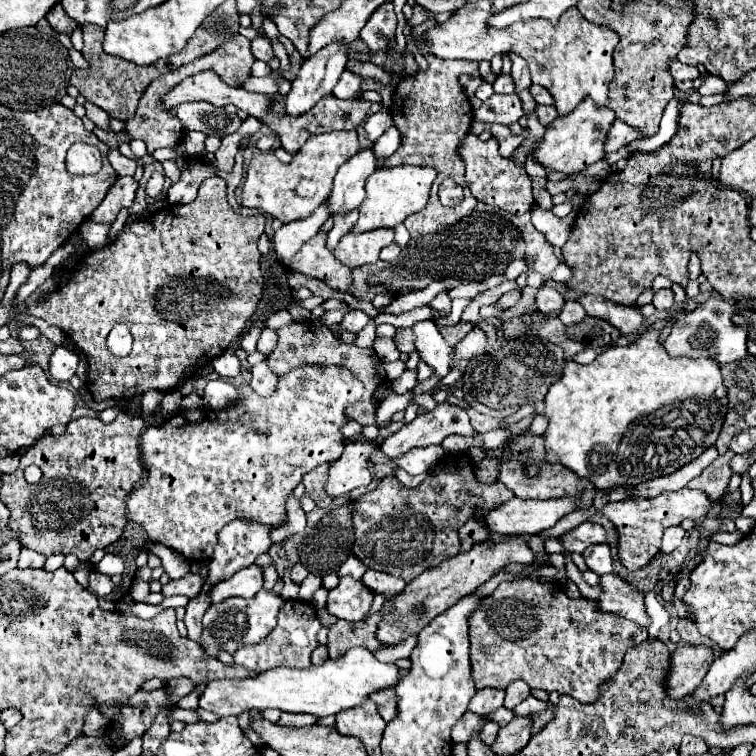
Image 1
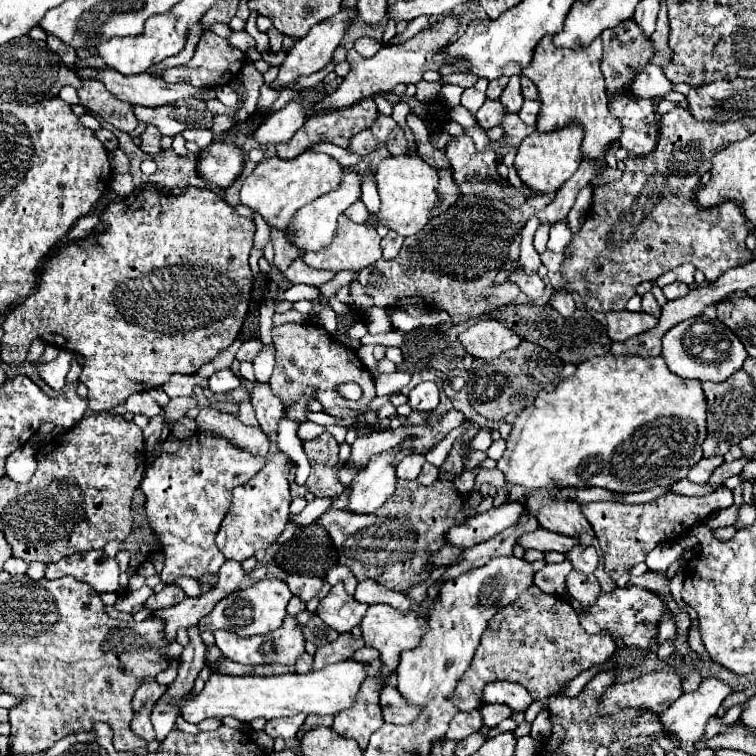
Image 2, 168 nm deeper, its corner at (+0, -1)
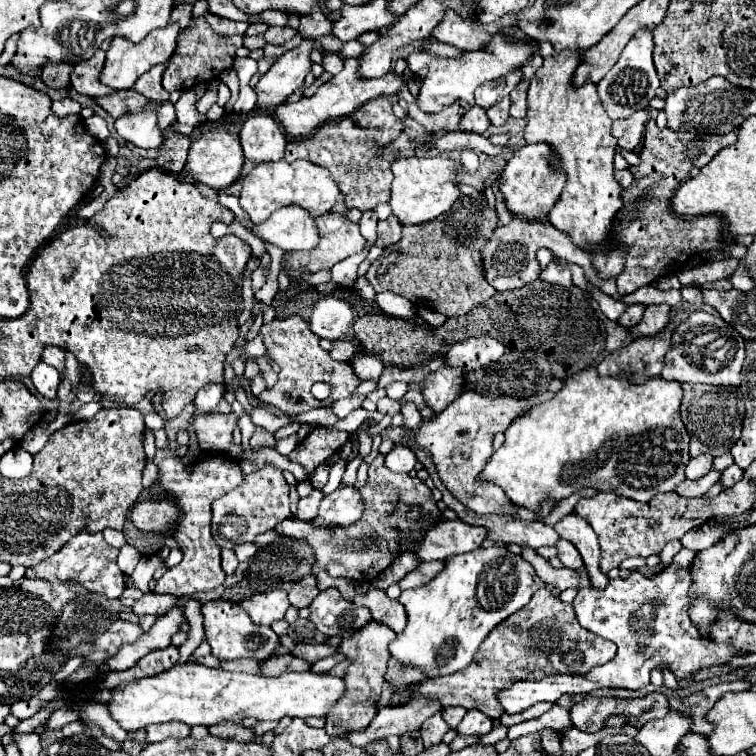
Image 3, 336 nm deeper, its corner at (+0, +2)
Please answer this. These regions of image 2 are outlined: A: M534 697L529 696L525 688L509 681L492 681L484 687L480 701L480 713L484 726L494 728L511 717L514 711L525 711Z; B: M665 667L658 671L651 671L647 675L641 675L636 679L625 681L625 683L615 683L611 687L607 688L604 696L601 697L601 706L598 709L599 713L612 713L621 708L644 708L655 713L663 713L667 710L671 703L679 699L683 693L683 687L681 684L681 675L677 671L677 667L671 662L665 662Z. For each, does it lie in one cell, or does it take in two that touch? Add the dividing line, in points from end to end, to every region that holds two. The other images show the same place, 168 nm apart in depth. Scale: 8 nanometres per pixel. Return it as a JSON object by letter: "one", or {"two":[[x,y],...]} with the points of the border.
{"A":{"two":[[480,706],[501,702],[513,711]]},"B":"one"}

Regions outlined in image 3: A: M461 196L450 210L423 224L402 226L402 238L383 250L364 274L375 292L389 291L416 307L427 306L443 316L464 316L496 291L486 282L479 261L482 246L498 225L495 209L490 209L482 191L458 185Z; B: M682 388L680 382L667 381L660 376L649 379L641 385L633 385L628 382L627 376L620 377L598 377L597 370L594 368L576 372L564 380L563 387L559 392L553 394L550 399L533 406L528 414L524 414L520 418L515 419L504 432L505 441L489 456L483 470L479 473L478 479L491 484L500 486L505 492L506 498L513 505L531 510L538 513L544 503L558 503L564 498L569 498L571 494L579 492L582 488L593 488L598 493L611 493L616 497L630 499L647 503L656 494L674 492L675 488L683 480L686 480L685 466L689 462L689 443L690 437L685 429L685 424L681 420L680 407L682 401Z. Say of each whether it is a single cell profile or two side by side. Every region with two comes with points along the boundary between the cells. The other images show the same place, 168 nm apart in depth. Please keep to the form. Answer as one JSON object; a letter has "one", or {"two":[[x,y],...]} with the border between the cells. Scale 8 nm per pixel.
{"A":"one","B":"one"}

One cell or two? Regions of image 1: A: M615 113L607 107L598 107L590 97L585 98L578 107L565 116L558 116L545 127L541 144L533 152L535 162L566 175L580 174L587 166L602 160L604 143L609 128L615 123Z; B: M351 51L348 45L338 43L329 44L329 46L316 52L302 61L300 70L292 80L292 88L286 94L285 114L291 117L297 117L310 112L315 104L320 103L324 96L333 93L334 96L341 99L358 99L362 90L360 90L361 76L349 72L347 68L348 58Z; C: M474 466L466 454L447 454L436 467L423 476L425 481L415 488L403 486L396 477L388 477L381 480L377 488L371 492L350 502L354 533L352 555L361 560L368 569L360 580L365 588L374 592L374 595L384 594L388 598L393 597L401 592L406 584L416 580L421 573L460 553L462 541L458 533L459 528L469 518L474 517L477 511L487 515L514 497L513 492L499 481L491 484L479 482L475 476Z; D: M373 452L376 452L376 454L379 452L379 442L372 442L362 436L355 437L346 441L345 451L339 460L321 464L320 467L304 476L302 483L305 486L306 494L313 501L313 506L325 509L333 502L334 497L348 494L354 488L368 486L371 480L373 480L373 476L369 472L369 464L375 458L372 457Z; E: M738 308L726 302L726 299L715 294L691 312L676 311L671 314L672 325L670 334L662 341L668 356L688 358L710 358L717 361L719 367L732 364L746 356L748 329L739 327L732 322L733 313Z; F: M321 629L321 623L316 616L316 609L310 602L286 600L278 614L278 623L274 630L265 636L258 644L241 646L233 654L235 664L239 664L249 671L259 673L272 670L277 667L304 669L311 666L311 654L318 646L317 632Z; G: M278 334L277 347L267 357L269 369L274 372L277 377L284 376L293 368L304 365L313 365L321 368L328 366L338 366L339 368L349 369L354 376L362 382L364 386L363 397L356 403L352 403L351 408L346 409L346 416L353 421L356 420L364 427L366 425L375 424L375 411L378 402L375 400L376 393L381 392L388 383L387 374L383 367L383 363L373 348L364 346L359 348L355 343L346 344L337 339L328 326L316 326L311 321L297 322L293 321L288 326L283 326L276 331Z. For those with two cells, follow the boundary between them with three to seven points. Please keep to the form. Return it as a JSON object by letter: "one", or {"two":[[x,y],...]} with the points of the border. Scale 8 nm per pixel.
{"A":"one","B":{"two":[[346,67],[332,88],[332,92]]},"C":{"two":[[368,569],[398,575],[406,583]]},"D":{"two":[[330,463],[324,491],[333,497]]},"E":"one","F":"one","G":"one"}

